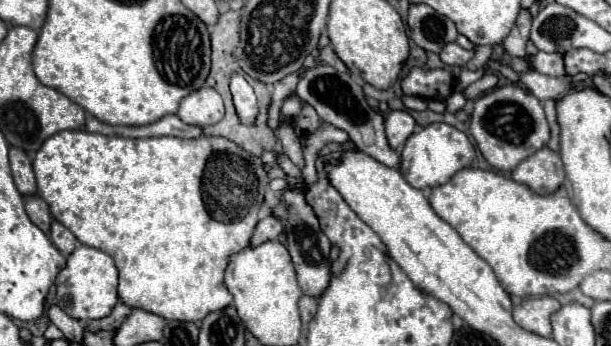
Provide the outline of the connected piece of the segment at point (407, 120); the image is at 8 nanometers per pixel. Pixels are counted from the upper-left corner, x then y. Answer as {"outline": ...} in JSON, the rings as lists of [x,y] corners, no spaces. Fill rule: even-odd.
{"outline":[[[392,110],[386,116],[386,138],[394,150],[400,150],[408,136],[414,132],[416,120],[408,110]]]}

